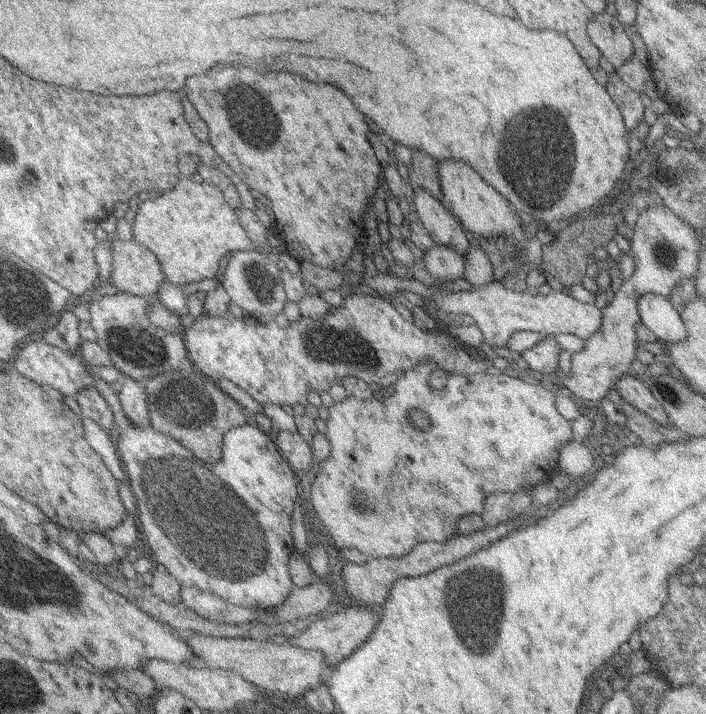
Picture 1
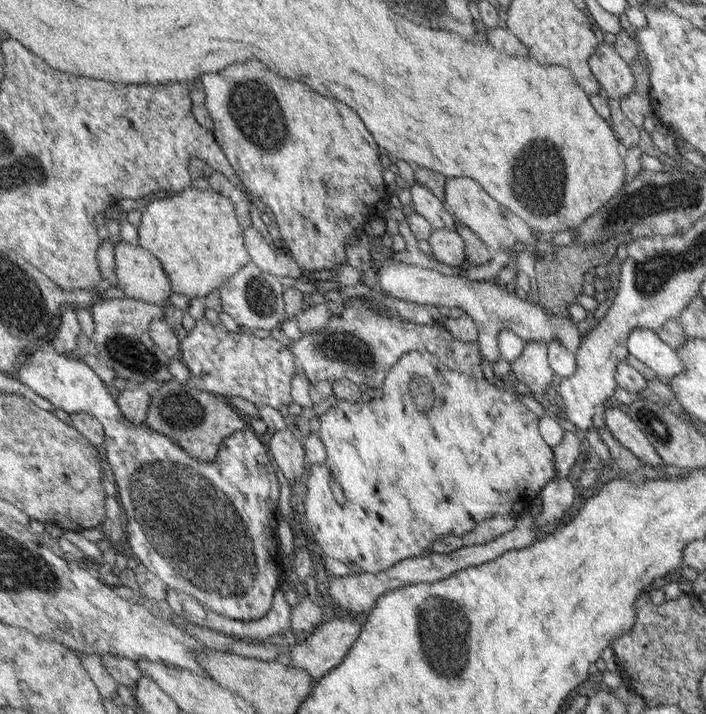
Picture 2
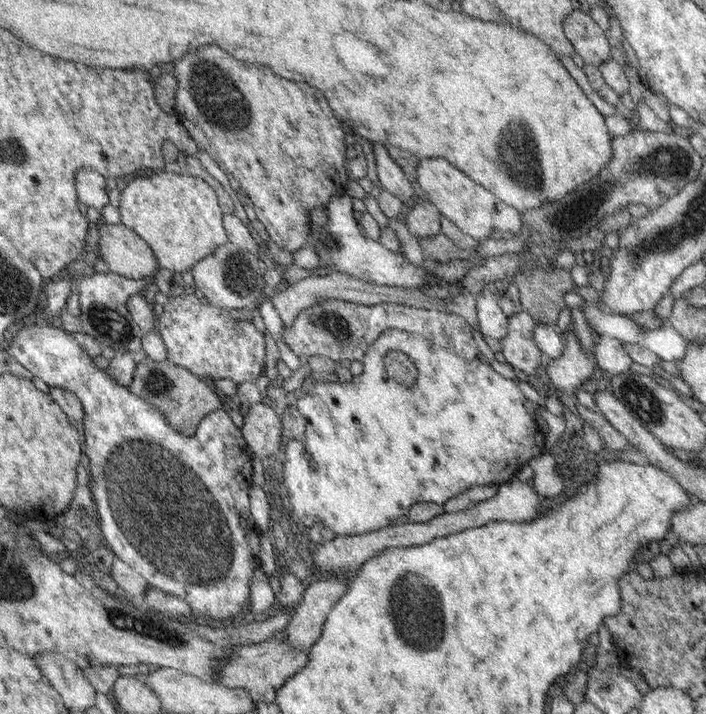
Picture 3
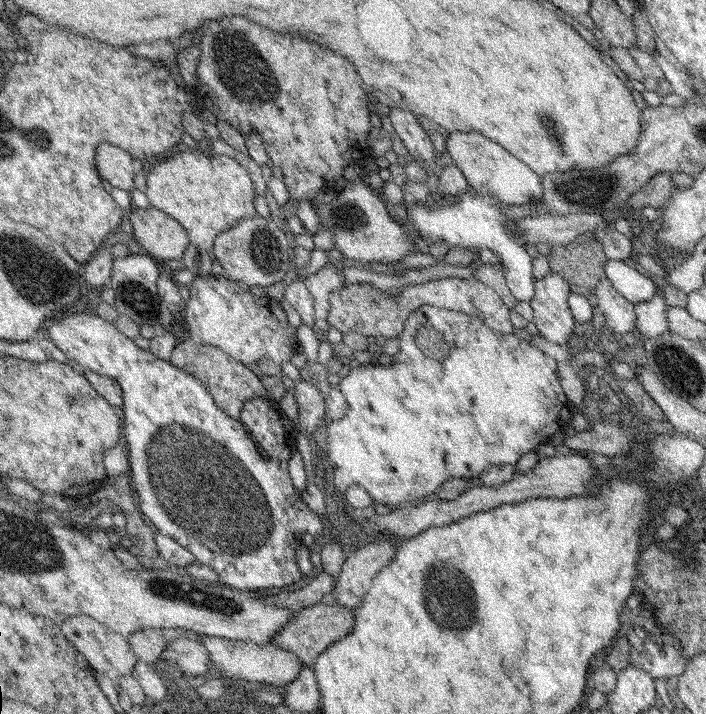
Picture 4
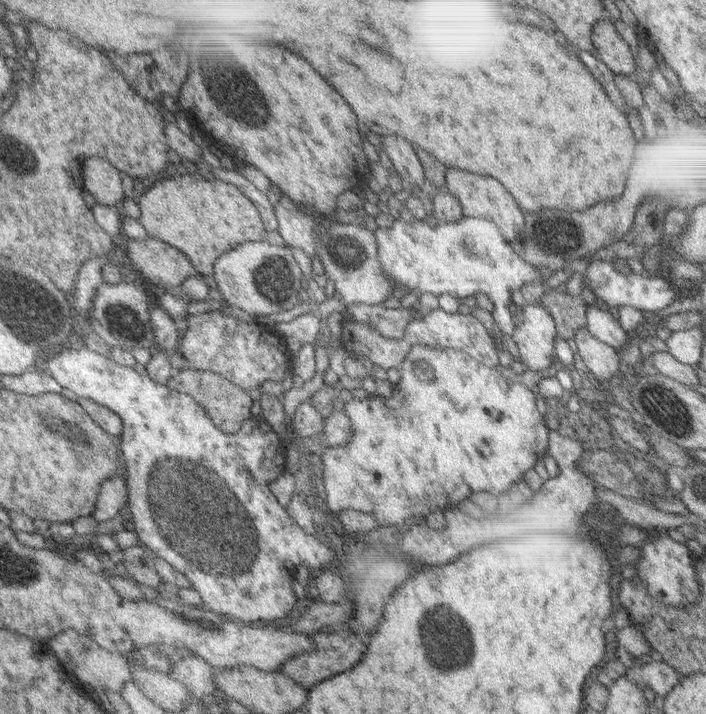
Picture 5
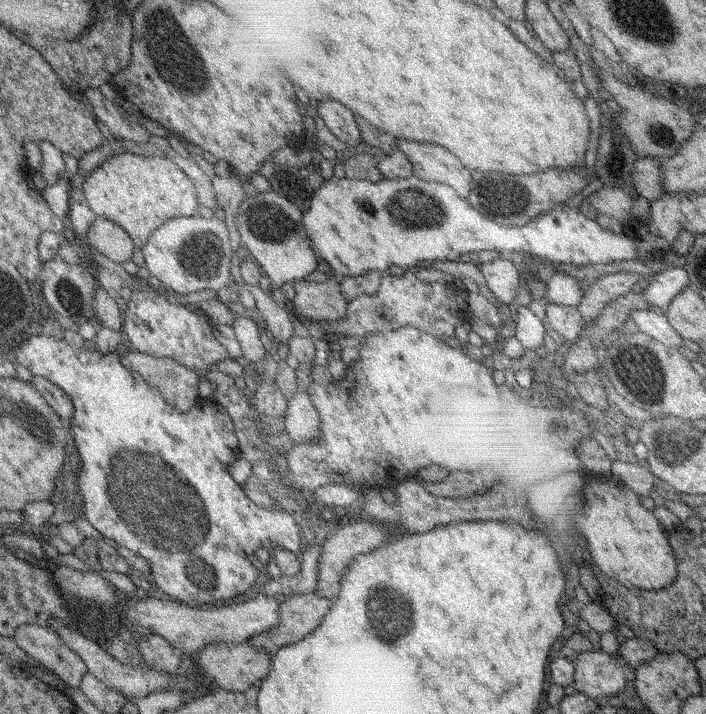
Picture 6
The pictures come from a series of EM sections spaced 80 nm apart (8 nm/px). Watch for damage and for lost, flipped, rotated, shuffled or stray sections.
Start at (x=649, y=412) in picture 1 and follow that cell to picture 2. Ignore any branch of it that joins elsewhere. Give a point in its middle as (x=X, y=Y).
(x=617, y=422)

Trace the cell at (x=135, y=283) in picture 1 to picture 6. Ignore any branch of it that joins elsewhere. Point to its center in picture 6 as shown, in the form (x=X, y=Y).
(x=108, y=238)

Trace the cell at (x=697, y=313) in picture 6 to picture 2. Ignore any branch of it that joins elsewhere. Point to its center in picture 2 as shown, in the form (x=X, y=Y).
(x=697, y=320)

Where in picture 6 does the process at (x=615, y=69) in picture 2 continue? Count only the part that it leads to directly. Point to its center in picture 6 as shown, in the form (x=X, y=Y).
(x=550, y=33)

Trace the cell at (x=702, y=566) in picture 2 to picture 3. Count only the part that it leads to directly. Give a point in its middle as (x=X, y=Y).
(x=701, y=523)

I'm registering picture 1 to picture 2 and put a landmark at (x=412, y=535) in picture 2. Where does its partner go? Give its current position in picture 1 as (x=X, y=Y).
(x=424, y=513)

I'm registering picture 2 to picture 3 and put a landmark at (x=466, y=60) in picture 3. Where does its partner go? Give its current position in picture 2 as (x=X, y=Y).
(x=495, y=91)

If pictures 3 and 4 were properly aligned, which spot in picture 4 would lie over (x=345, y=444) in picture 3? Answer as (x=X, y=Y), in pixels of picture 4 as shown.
(x=386, y=426)

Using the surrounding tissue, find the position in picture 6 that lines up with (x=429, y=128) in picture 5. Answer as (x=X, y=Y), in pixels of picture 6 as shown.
(x=374, y=102)

